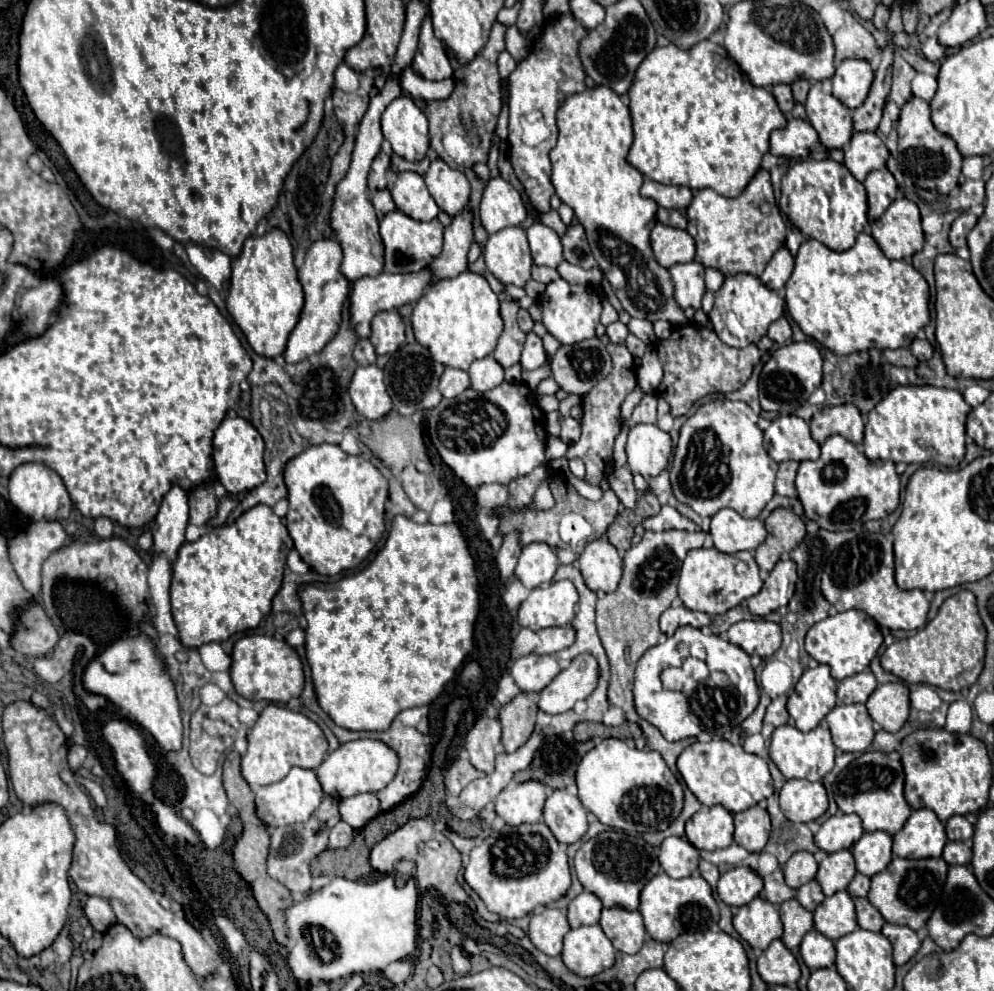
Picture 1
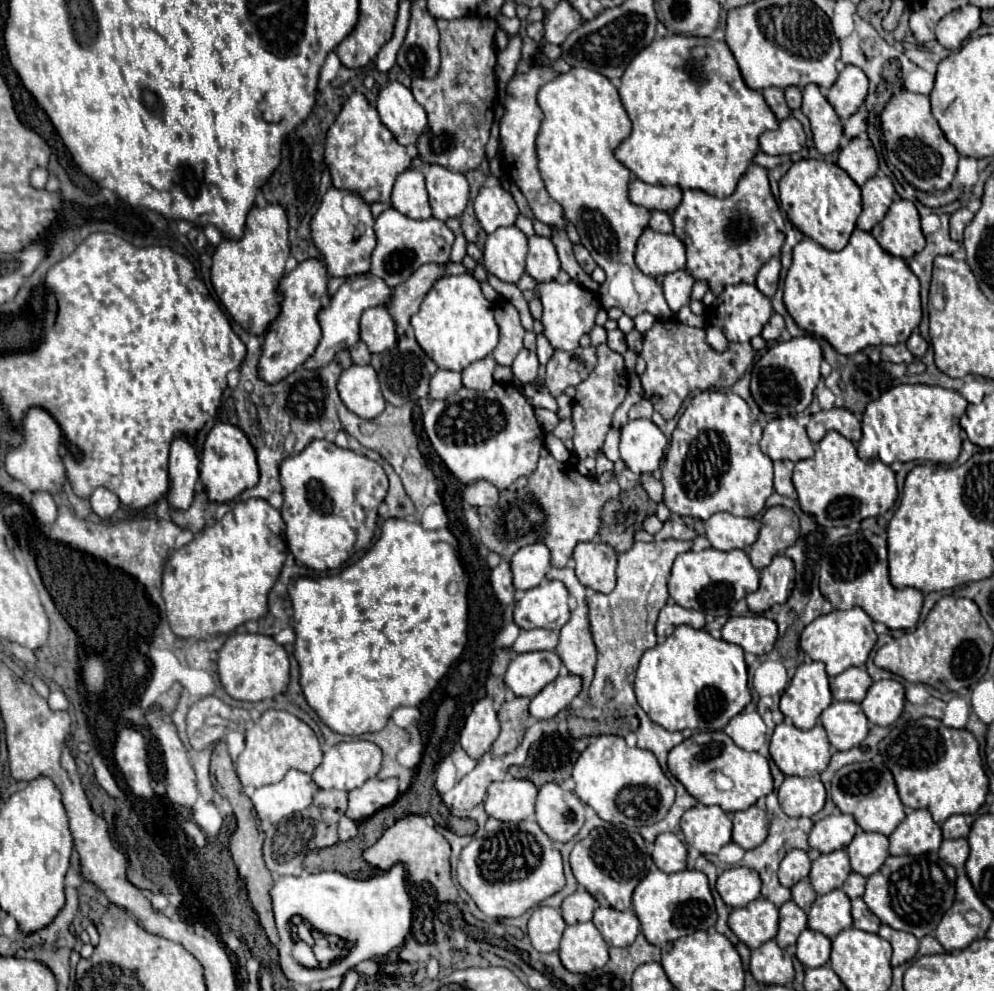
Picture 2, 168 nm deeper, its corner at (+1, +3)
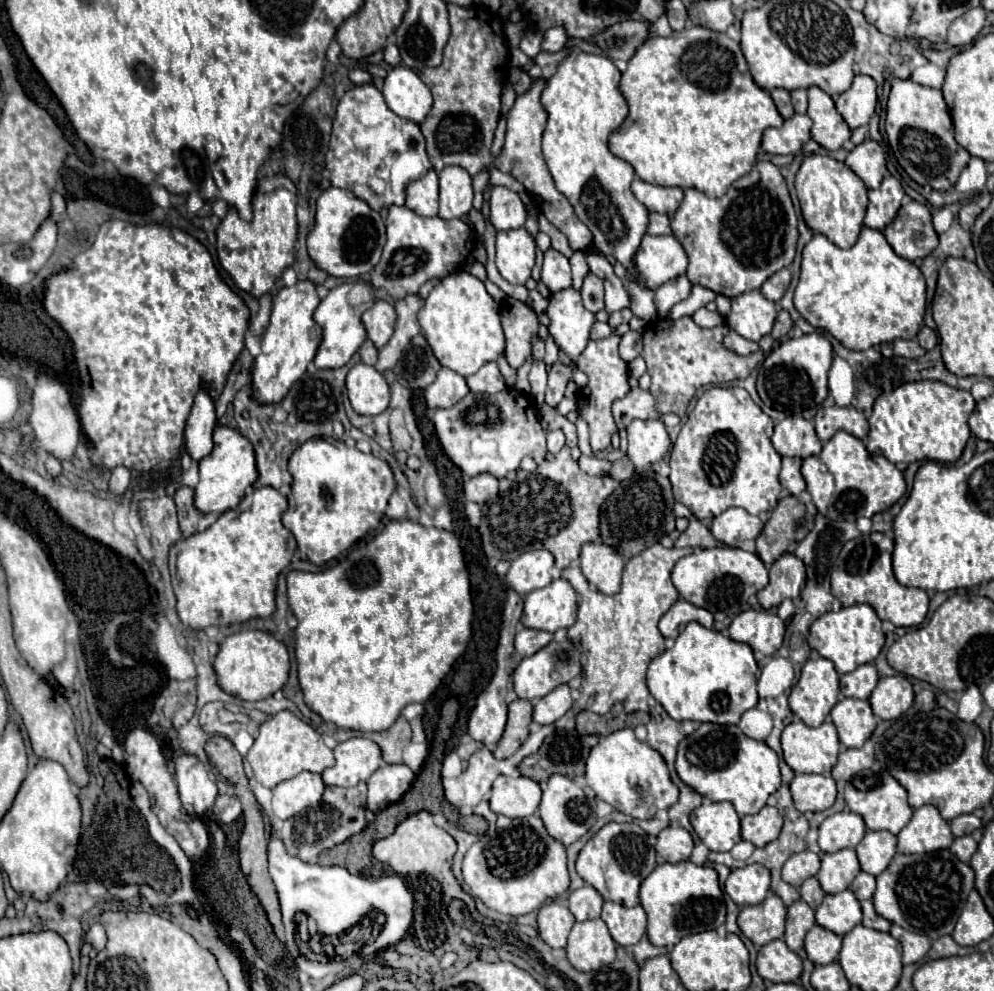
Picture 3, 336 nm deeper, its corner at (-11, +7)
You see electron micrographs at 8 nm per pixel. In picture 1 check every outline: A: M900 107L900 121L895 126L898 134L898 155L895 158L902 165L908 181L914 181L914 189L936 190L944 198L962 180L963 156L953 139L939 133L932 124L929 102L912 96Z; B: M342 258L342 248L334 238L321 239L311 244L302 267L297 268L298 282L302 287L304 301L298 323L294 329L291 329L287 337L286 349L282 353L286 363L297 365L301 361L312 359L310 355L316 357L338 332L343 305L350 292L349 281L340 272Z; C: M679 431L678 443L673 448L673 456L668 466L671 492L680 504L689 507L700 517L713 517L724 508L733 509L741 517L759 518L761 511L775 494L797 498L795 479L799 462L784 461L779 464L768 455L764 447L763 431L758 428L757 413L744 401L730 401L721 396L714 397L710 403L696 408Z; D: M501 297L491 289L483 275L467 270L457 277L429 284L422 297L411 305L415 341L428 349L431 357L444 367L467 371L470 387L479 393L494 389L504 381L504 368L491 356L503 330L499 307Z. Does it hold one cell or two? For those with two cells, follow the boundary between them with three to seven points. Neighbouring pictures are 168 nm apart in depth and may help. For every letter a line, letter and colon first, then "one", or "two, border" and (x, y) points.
A: one
B: one
C: two, border (779, 464), (774, 480), (775, 493)
D: two, border (490, 356), (474, 360), (469, 365), (467, 372)

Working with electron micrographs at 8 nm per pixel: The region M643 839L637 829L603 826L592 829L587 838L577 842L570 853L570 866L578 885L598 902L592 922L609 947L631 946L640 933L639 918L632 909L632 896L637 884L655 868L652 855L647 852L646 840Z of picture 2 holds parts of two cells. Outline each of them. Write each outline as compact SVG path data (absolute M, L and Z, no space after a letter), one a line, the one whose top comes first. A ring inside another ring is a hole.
M611 825L592 829L587 838L575 844L570 853L571 870L578 885L584 887L600 907L619 911L632 909L632 896L637 884L655 868L643 839L637 829Z
M598 906L594 910L592 922L609 947L631 946L640 933L639 918L634 909L619 911Z

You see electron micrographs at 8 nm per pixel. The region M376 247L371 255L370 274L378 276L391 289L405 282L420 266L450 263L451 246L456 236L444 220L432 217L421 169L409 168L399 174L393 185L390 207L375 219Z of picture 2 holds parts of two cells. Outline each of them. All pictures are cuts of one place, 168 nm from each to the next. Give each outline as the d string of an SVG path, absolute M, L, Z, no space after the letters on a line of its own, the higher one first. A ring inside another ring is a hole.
M410 167L397 176L390 197L390 207L415 220L428 220L432 217L426 180L421 169Z
M392 207L381 212L375 219L374 232L376 247L371 255L370 274L381 278L391 289L405 282L420 266L450 263L451 246L456 238L444 220L434 217L428 220L415 220Z

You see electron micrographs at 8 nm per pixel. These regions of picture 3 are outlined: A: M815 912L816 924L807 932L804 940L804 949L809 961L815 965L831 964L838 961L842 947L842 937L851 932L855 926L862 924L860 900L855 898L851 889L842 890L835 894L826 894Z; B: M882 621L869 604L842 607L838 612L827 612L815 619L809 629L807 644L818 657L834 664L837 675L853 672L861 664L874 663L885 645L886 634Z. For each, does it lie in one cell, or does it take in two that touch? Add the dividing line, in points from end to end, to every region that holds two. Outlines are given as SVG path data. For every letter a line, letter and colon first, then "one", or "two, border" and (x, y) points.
A: two, border (816, 923), (829, 929), (842, 936)
B: one

